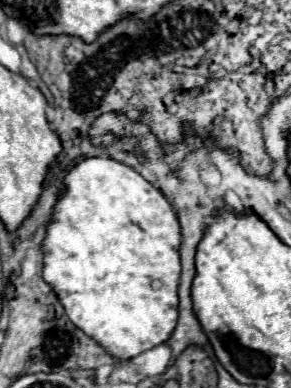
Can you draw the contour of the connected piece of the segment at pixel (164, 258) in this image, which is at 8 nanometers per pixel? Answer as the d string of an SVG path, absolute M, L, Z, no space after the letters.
M87 158L79 166L75 166L67 176L65 176L65 188L61 200L55 204L53 210L53 220L47 228L47 236L43 240L43 252L45 252L45 266L43 266L43 278L51 288L55 290L59 302L63 304L69 320L81 328L87 336L97 340L107 352L117 358L117 360L131 360L137 358L139 354L167 342L177 326L177 316L179 316L179 298L177 298L177 288L179 288L179 278L181 278L181 260L179 260L179 246L181 246L181 226L177 220L175 210L171 204L165 200L165 196L151 186L135 168L109 160L109 158Z

